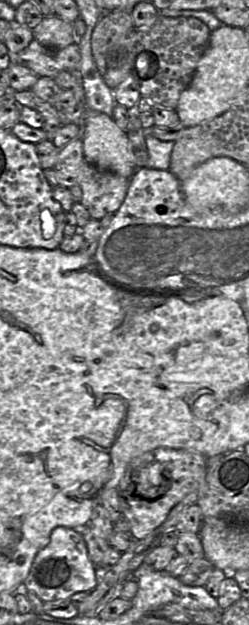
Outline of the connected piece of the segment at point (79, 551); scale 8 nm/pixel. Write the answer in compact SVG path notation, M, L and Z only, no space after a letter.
M57 527L52 531L48 545L37 553L23 582L23 590L33 592L43 602L51 602L69 600L79 592L91 592L97 585L97 566L89 558L80 530Z

